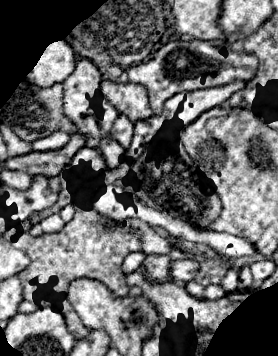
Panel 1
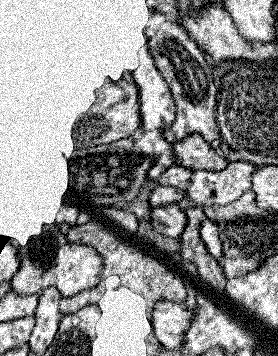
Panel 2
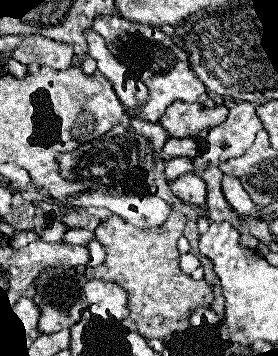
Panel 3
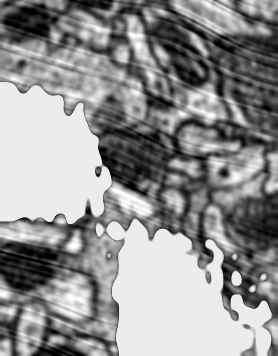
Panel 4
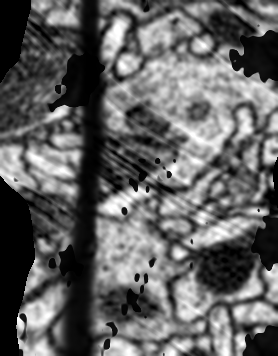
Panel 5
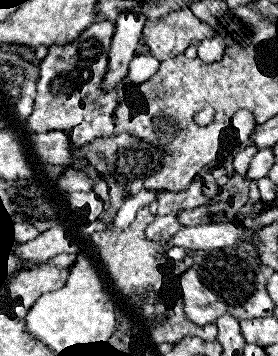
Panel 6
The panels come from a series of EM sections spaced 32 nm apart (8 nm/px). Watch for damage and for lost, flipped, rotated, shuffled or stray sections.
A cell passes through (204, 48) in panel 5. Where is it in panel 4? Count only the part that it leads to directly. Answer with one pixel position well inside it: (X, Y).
(55, 37)

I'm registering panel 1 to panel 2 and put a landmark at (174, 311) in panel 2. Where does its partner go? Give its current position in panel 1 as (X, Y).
(11, 255)

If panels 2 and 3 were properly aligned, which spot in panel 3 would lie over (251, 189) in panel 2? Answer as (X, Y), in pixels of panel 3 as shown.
(261, 131)

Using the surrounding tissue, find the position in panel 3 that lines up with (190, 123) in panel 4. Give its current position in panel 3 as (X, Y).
(172, 105)

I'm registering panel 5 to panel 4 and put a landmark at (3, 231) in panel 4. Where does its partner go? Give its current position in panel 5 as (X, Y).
(248, 227)

